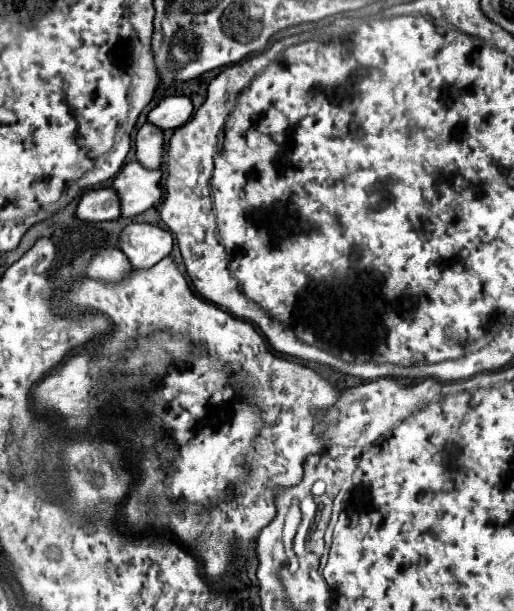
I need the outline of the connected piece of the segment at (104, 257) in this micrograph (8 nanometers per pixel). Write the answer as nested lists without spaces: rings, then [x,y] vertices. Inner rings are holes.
[[[102,248],[98,250],[86,266],[86,276],[96,280],[112,280],[118,282],[130,270],[128,258],[118,248]]]

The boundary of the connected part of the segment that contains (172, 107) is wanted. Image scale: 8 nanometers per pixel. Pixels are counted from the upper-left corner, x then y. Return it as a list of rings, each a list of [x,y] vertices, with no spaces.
[[[166,96],[148,112],[148,122],[162,130],[176,130],[186,124],[190,114],[192,114],[190,98]]]

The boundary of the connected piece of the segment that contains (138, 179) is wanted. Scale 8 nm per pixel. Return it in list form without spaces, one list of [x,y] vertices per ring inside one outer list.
[[[136,160],[128,162],[120,174],[112,182],[112,190],[120,198],[120,208],[124,218],[132,218],[136,214],[152,208],[160,196],[160,170],[146,170]]]

